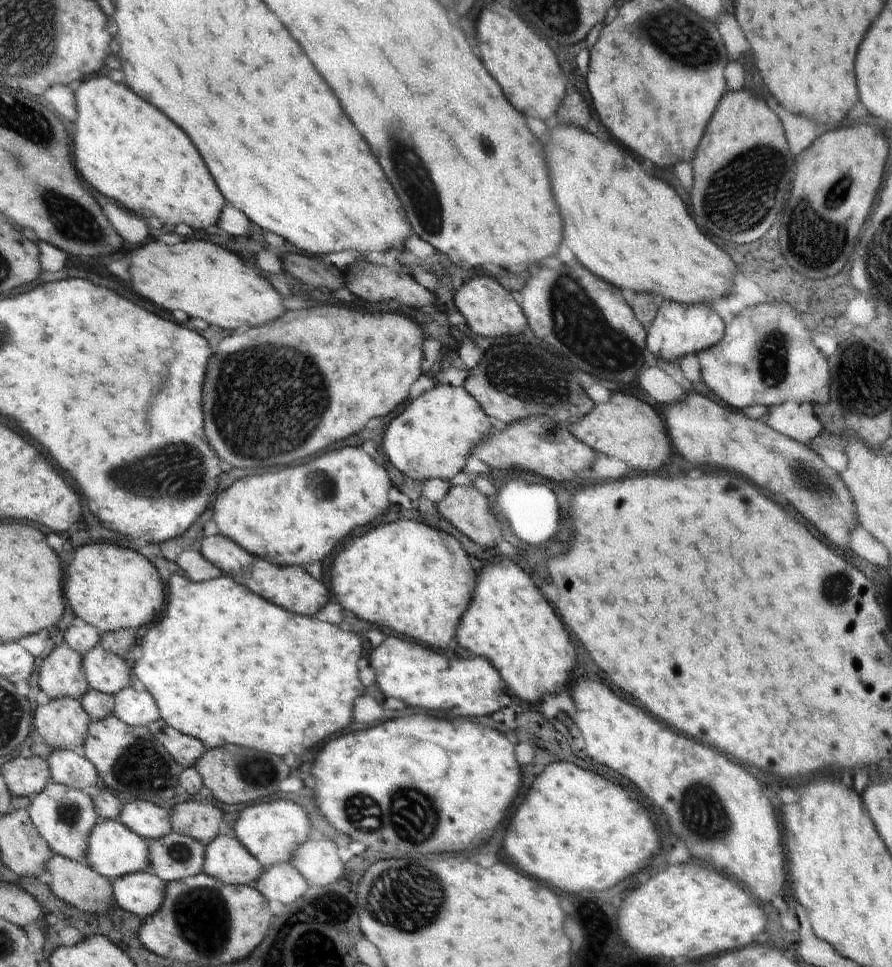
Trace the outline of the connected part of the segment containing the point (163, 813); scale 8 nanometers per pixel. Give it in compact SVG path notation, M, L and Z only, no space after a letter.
M135 798L132 802L124 804L117 821L147 841L164 838L172 831L170 815L165 809L150 801Z

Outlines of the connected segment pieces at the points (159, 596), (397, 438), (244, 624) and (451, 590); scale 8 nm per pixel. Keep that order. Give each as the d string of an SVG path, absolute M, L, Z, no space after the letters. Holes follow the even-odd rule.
M90 544L82 546L74 554L74 562L68 568L68 602L78 618L92 624L100 630L99 634L122 630L122 628L140 628L144 626L144 602L146 602L146 624L154 622L164 610L164 584L158 570L142 554L120 548ZM88 568L90 568L90 592L88 592ZM144 580L146 580L146 598L144 598Z
M436 384L420 397L410 400L410 404L390 420L382 444L388 460L412 480L440 478L450 482L458 473L464 472L472 450L494 436L496 430L489 416L464 387Z
M221 573L216 580L210 582L188 582L188 578L184 576L172 576L170 578L170 598L166 604L166 614L164 618L158 622L158 626L154 626L142 640L142 650L138 648L138 652L142 652L142 656L134 662L134 679L137 685L154 698L160 716L164 722L181 732L198 738L208 749L218 748L224 744L236 744L236 746L246 746L246 748L254 748L260 752L268 752L274 756L286 756L286 754L294 754L294 756L302 756L308 750L312 750L314 746L318 746L320 742L328 740L328 736L332 738L334 734L346 730L352 722L352 708L354 708L354 700L364 692L364 686L358 678L358 658L362 654L362 642L356 634L352 632L344 632L340 628L336 628L334 624L326 624L320 622L316 618L310 616L298 616L292 614L288 610L282 610L266 600L262 600L260 596L252 594L248 588L236 584L230 576Z
M402 518L350 538L332 560L330 584L340 606L358 618L412 634L430 648L444 648L456 632L460 614L468 608L476 574L456 538Z

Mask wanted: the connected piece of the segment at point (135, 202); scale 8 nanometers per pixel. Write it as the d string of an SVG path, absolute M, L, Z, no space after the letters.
M106 76L86 78L74 92L78 118L74 122L74 158L80 174L104 196L114 198L140 216L158 216L168 224L190 224L190 228L204 228L218 220L224 206L222 194L216 190L200 154L188 136L170 122L160 110L144 102L132 90L112 82Z

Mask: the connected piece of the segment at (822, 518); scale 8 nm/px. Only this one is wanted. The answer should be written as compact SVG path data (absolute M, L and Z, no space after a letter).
M696 392L687 394L680 404L664 406L664 416L664 426L674 450L680 452L690 464L710 464L740 474L782 504L793 506L827 540L849 552L848 534L852 528L861 526L854 498L838 472L828 467L814 450L774 431L758 419L732 412L712 402L712 397L708 400Z

